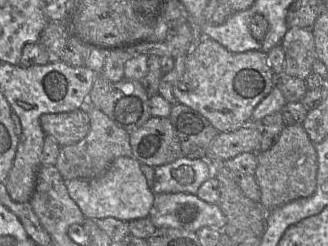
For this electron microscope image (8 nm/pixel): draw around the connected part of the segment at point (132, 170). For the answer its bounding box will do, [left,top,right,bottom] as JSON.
[65,157,154,222]

